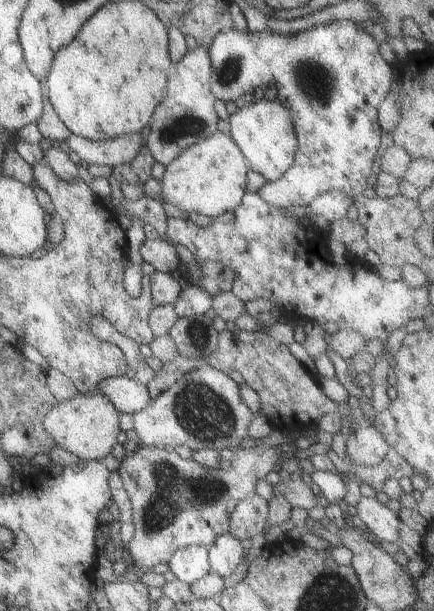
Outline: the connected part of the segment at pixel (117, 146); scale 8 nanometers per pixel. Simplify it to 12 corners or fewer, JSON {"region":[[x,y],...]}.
{"region":[[138,132],[92,141],[70,134],[62,146],[90,164],[117,167],[139,152]]}

